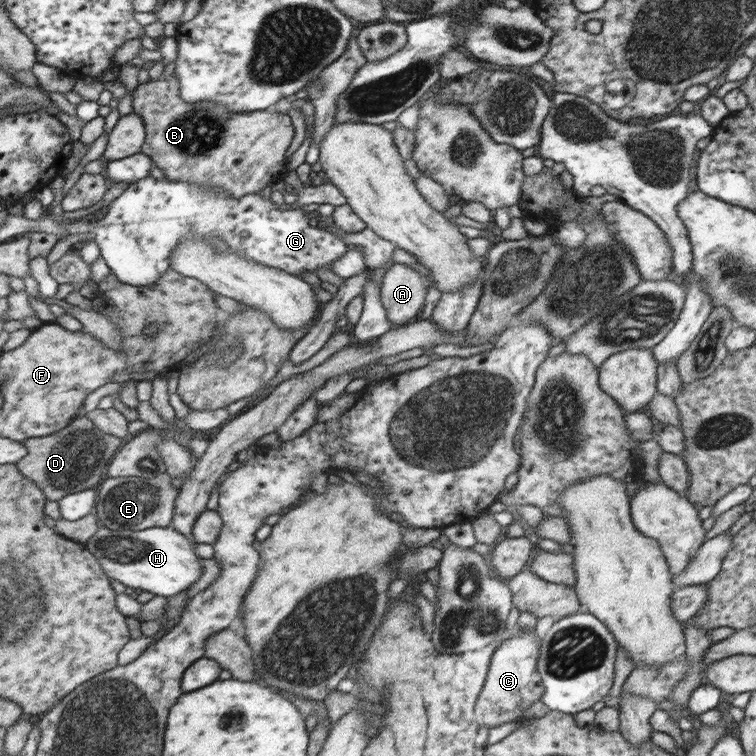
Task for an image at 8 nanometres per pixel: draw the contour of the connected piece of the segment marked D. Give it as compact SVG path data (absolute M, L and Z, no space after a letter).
M86 415L79 416L57 433L26 440L24 444L29 448L29 453L17 464L27 478L39 484L49 501L58 501L69 494L80 493L97 486L103 478L101 472L105 472L105 468L111 466L115 455L127 444L128 438L107 434Z

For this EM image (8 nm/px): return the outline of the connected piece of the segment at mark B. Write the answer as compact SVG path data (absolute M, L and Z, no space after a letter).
M172 75L169 79L153 80L145 82L144 84L138 84L135 90L132 91L132 114L138 115L143 122L146 123L146 142L143 142L140 152L147 155L152 163L155 164L162 173L165 181L175 183L183 182L191 185L199 184L209 188L217 188L217 190L223 190L227 196L231 198L241 198L247 194L260 193L261 188L273 183L273 180L279 176L279 170L281 170L281 164L285 160L285 150L287 146L291 144L291 138L293 138L293 126L291 126L291 120L289 116L271 112L271 111L255 111L250 114L235 114L235 112L227 111L223 106L219 106L213 102L202 101L199 103L187 103L183 102L181 96L178 94L178 80Z

